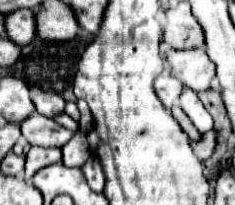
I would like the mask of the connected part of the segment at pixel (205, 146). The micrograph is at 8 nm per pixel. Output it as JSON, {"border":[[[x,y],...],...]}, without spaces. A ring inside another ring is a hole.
{"border":[[[206,132],[204,134],[204,138],[200,140],[200,142],[192,142],[192,148],[194,148],[194,152],[196,152],[196,156],[204,162],[206,158],[210,158],[212,156],[212,152],[214,152],[214,132]]]}

